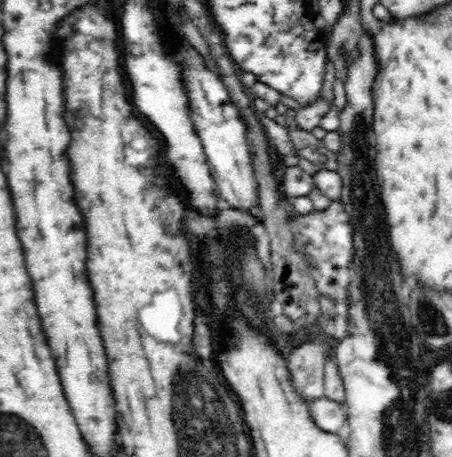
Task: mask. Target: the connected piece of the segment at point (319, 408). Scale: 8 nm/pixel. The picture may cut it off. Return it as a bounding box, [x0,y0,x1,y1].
[309,396,347,433]

